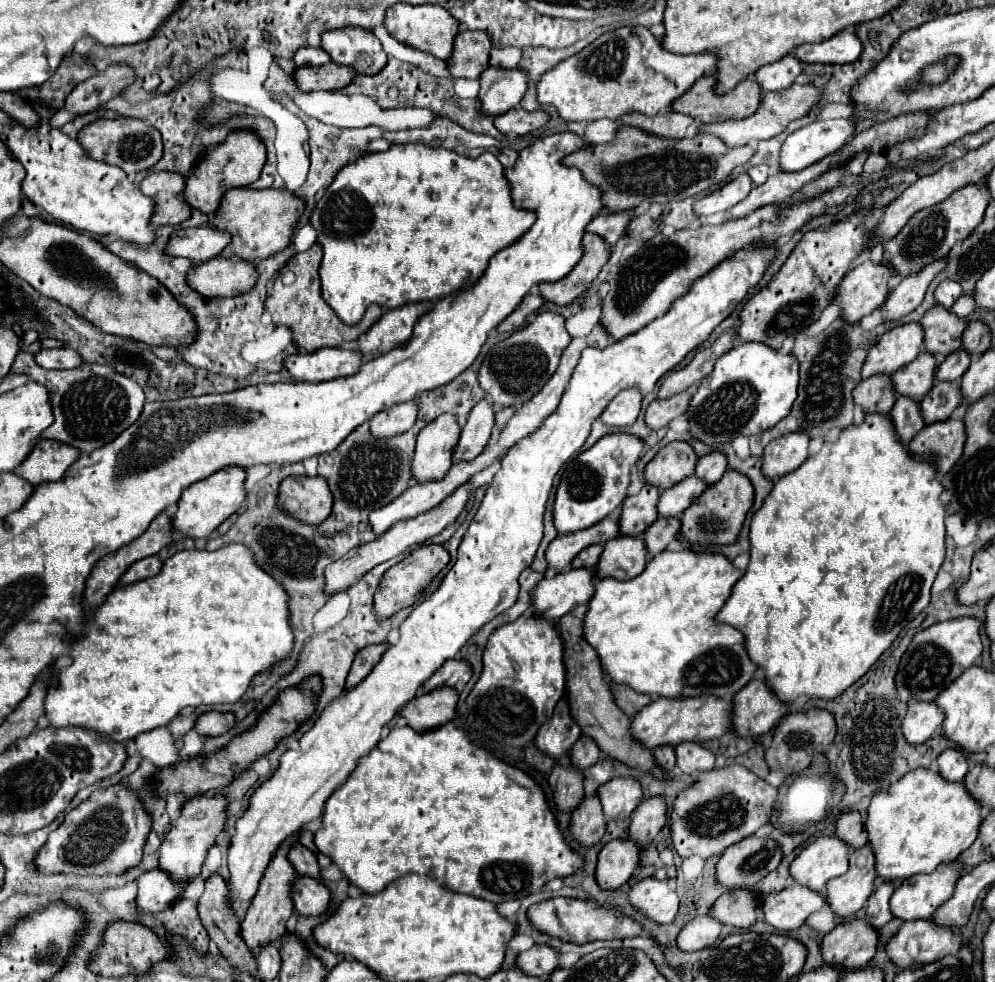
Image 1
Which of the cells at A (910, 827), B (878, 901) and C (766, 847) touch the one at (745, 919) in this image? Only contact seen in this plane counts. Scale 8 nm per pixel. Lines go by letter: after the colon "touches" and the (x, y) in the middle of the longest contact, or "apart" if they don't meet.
A: apart
B: apart
C: touches (740, 889)

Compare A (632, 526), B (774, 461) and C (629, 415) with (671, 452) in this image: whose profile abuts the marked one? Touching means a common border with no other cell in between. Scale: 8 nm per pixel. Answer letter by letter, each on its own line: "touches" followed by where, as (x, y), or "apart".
A: touches (654, 486)
B: apart
C: apart

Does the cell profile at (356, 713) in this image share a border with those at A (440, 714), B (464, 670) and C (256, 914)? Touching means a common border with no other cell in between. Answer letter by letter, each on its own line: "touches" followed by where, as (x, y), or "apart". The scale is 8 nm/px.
A: touches (408, 701)
B: touches (436, 670)
C: touches (269, 864)

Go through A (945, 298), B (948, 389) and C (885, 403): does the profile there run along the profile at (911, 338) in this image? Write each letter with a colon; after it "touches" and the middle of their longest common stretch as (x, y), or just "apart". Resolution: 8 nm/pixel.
A: apart
B: apart
C: touches (876, 374)

